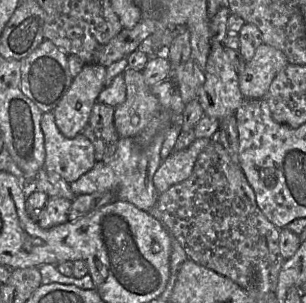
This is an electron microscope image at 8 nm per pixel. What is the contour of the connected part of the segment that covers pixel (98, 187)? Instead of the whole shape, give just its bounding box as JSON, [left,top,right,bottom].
[70,130,167,211]

